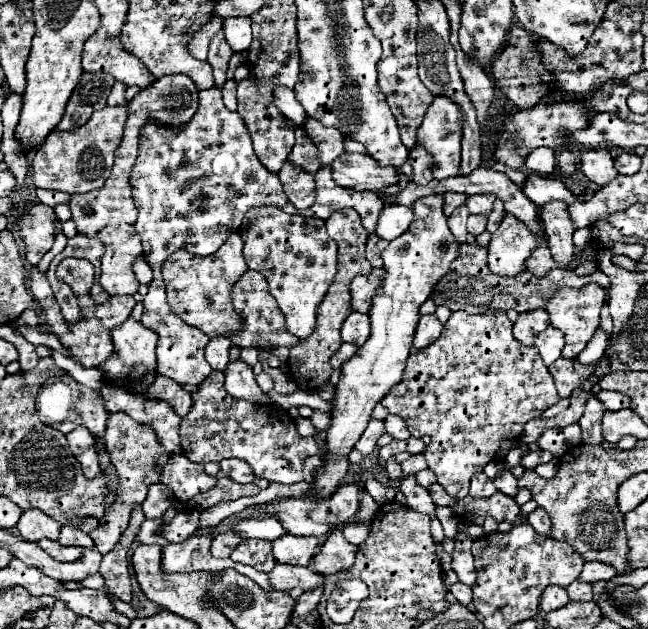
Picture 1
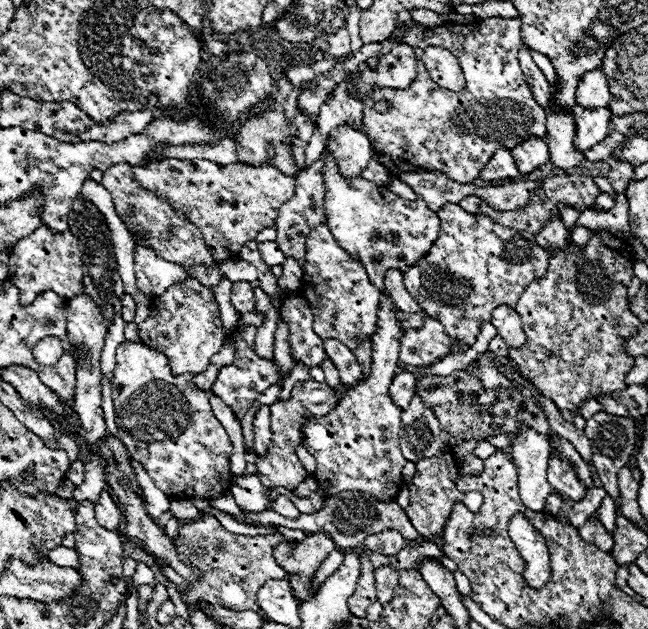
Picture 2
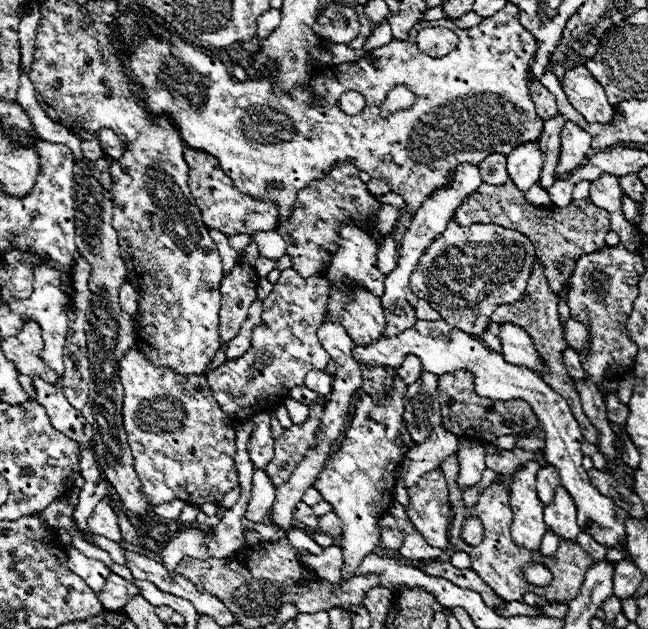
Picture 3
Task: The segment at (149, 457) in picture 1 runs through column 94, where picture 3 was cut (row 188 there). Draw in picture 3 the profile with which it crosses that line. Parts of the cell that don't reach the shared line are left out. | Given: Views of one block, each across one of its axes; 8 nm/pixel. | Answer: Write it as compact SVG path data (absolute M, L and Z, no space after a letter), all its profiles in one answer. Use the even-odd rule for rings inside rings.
M536 182L536 186L532 186L532 190L526 190L526 192L524 192L524 198L526 198L526 204L536 206L536 208L550 204L548 190L544 190L544 188L540 186L540 182Z

